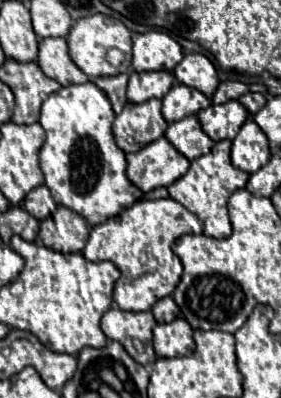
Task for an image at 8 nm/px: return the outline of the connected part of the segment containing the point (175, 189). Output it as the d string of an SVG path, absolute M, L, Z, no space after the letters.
M221 140L213 146L213 150L205 156L199 156L191 162L189 170L185 176L181 176L179 180L175 180L167 190L169 196L173 200L177 200L179 204L183 204L189 212L197 214L203 220L203 234L211 236L211 238L227 238L231 234L231 222L229 222L229 212L227 212L227 200L229 196L239 190L245 188L249 174L235 168L231 164L229 158L231 152L231 140Z

